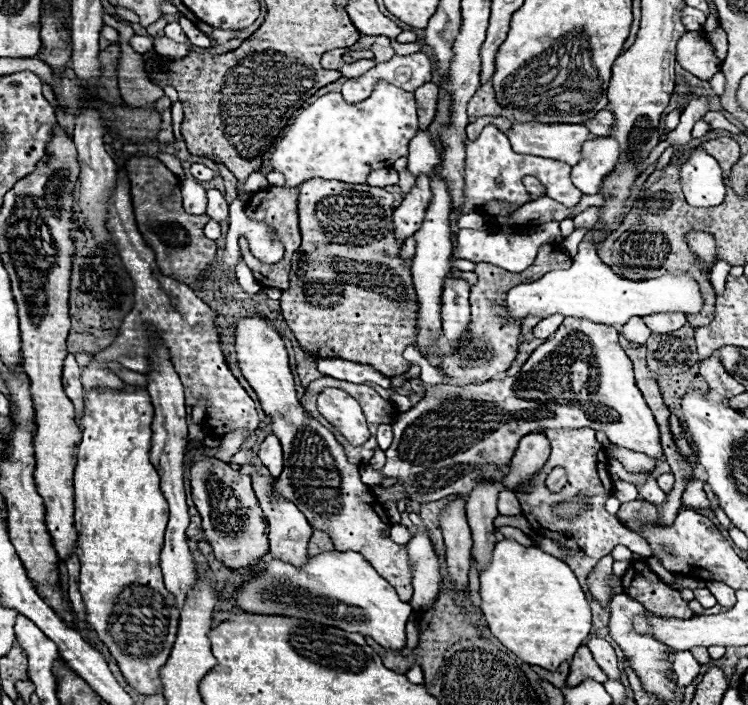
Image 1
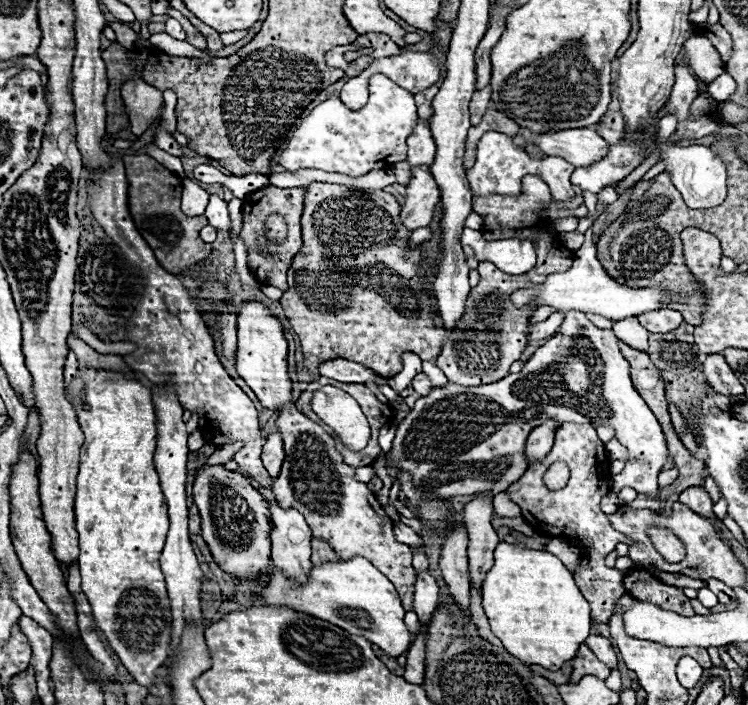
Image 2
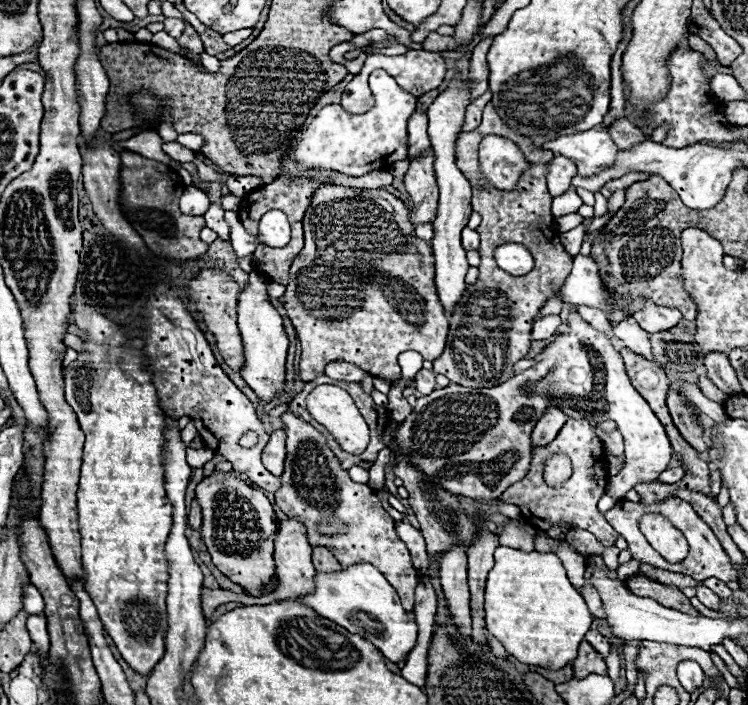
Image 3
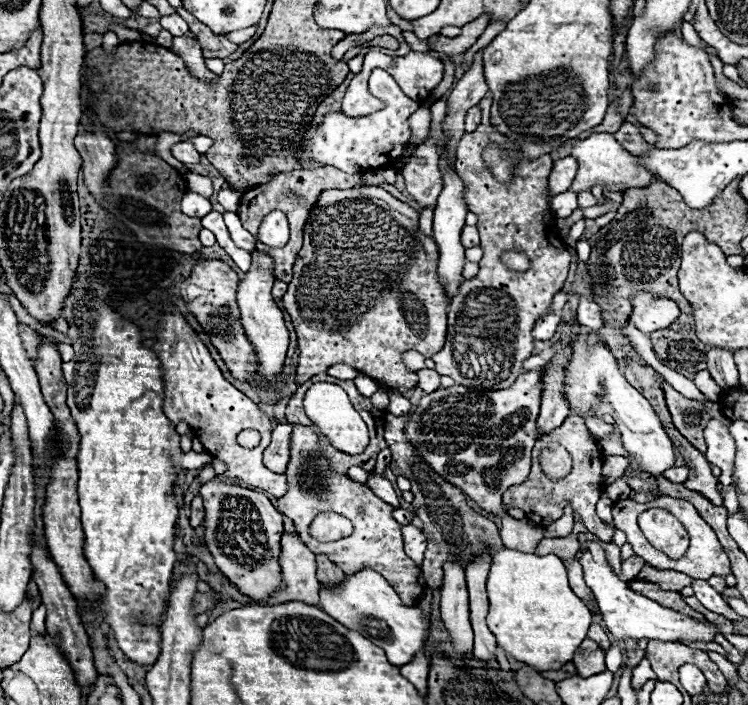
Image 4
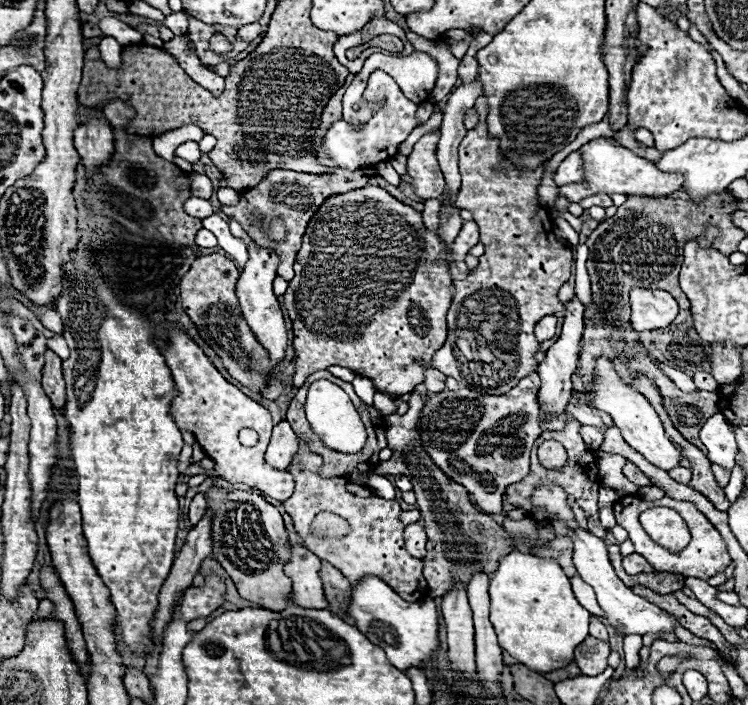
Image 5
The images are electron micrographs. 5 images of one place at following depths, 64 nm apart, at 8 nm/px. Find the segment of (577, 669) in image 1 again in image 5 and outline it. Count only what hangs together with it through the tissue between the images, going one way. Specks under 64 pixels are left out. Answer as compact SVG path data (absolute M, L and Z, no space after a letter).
M588 636L588 638L576 648L574 662L580 666L582 674L586 674L586 676L596 676L596 674L600 674L600 672L608 666L608 654L610 654L608 642L596 640L596 638Z

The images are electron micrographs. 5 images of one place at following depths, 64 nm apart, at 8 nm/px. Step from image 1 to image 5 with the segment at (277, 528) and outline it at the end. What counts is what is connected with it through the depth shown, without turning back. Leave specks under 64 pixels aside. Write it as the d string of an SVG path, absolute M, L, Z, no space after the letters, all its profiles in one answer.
M292 546L292 558L284 566L292 578L292 602L304 608L328 608L324 598L324 584L320 580L320 560L302 546Z

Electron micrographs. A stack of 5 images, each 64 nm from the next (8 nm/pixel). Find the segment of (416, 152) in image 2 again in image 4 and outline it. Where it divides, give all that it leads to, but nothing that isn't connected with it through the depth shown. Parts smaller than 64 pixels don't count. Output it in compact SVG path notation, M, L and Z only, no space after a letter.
M418 108L418 110L410 116L410 126L412 126L412 136L415 140L415 148L417 144L424 142L424 138L428 138L430 110L428 110L428 108Z

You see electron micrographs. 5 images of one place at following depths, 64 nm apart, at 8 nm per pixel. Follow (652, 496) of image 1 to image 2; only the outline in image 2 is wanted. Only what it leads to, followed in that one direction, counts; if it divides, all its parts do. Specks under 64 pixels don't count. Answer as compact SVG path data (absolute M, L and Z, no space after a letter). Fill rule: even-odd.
M568 312L564 324L560 326L560 332L536 350L522 372L508 374L500 382L484 386L464 388L450 382L444 388L432 388L428 396L416 400L414 408L408 412L402 424L398 424L392 450L388 452L390 466L394 470L410 472L414 476L414 486L422 486L438 494L440 498L476 496L484 492L500 494L506 492L506 488L520 480L520 476L526 472L528 462L522 454L522 448L526 446L528 434L538 424L544 424L550 418L576 424L588 422L594 426L612 424L616 430L616 438L628 448L630 460L636 460L626 462L626 468L620 474L612 476L612 492L618 494L624 486L630 486L636 492L658 496L656 478L668 460L668 446L656 416L632 386L628 362L620 354L616 342L618 338L612 330L596 328L582 312ZM542 366L546 368L542 370ZM488 402L494 402L500 408L488 408Z

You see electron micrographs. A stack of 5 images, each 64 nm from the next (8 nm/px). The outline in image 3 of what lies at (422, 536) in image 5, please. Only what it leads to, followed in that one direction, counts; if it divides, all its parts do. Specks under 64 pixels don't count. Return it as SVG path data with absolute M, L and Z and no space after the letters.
M398 522L396 524L396 532L404 540L404 544L408 546L408 552L412 556L414 568L420 574L424 574L426 566L429 564L429 558L426 550L426 542L424 542L422 534L416 528L412 528L410 524L406 524L406 522Z

